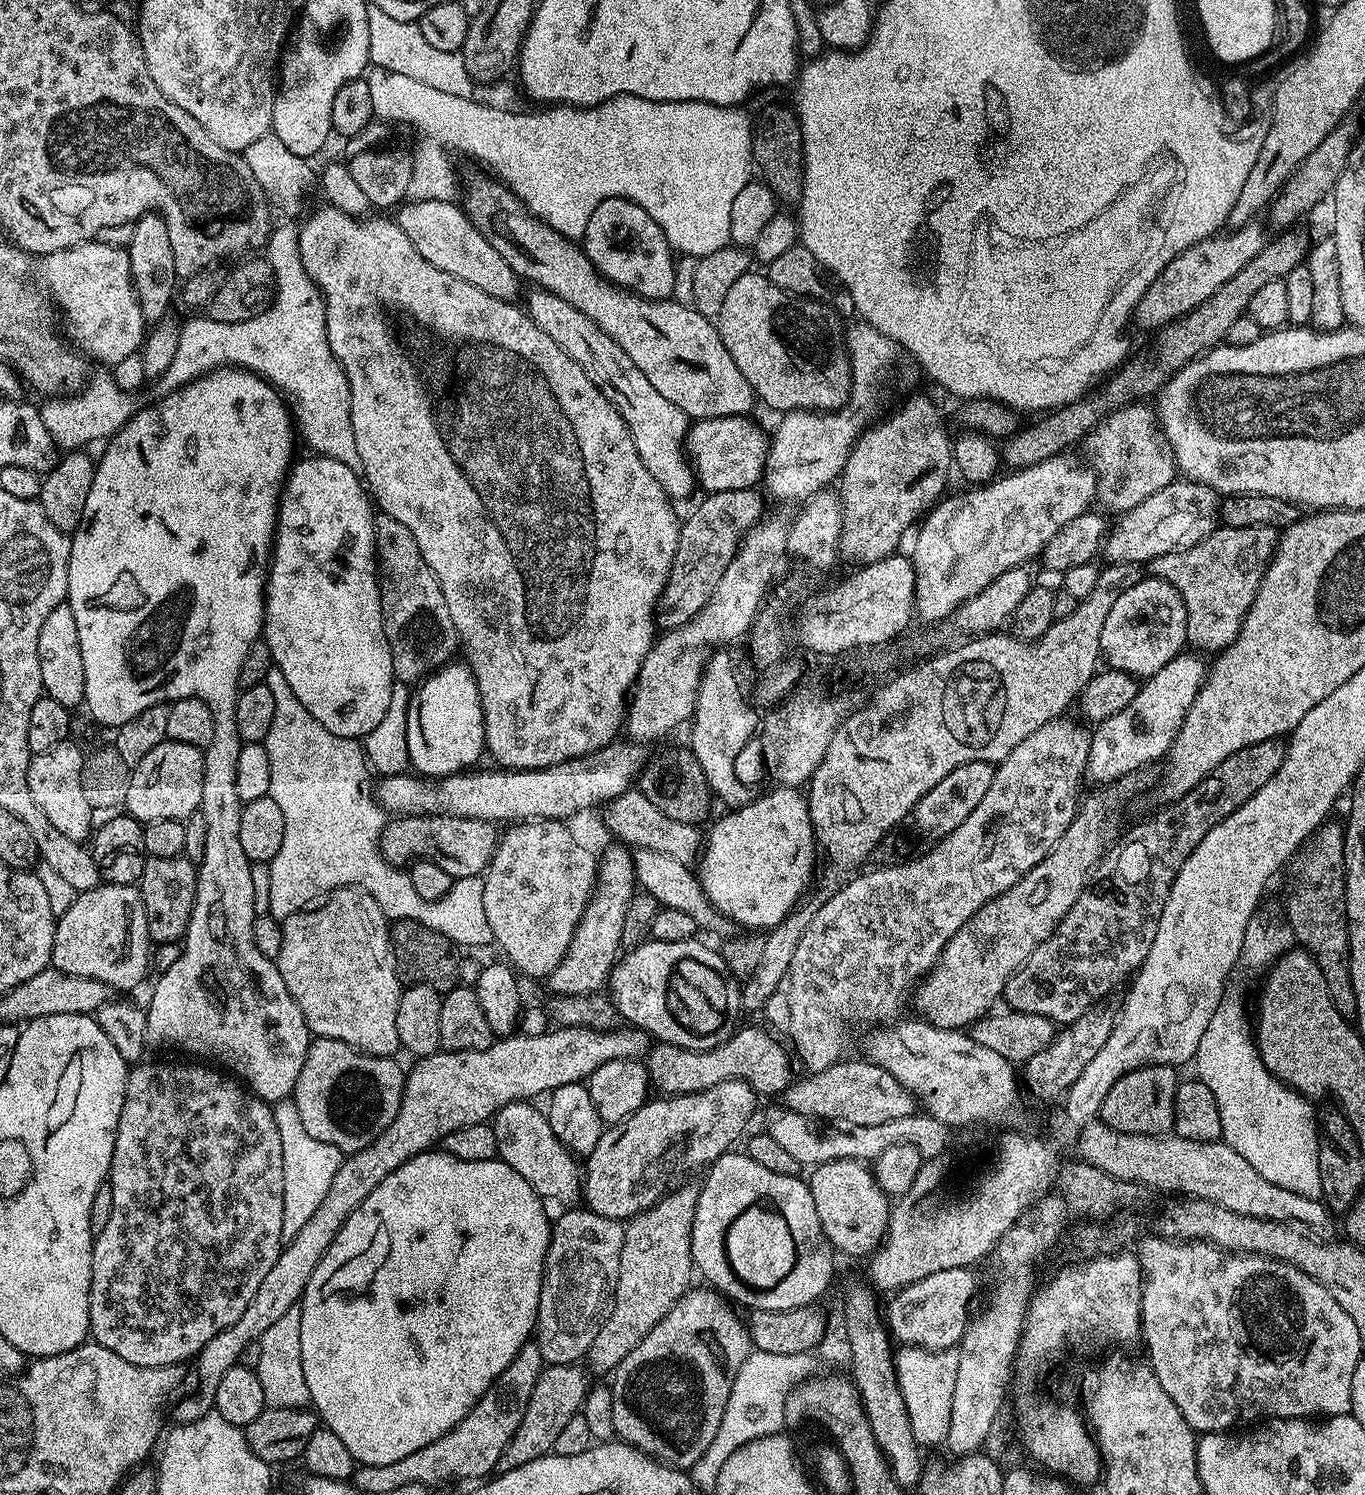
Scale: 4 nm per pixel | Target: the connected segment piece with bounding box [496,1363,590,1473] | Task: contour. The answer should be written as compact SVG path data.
M579 1363L549 1364L541 1372L534 1386L534 1394L530 1394L526 1414L522 1414L522 1422L514 1438L510 1438L506 1450L502 1450L502 1458L498 1458L497 1473L509 1472L518 1466L526 1466L526 1462L534 1462L552 1452L554 1438L558 1438L558 1433L565 1428L566 1422L570 1422L570 1418L574 1418L581 1411L590 1389L589 1373L580 1367Z

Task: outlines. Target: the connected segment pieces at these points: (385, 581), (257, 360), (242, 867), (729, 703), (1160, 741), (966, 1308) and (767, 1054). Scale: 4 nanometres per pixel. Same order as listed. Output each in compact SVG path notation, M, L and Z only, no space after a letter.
M383 514L375 517L376 522L376 559L378 561L378 579L380 581L380 601L384 615L384 629L392 655L392 670L397 681L409 686L423 681L440 671L461 647L460 633L454 626L454 618L450 618L450 606L446 606L446 594L442 594L442 586L426 566L426 558L422 558L422 550L418 550L418 542L414 542L414 534L398 522L398 518L390 518Z
M284 224L273 227L272 235L266 245L266 259L276 275L276 286L272 303L254 318L246 318L242 322L214 322L207 314L200 314L197 320L183 321L178 350L174 354L174 362L170 362L166 374L155 381L155 395L169 396L184 385L215 372L217 368L239 368L245 372L254 372L262 380L268 381L273 388L286 397L290 411L294 417L298 436L312 447L313 453L329 456L342 466L350 466L350 470L360 472L362 458L358 458L358 445L354 443L354 426L350 422L350 386L344 368L330 348L326 332L326 306L324 295L315 280L310 278L300 253L300 234L297 225Z
M234 762L221 766L220 780L205 778L202 782L199 812L202 818L206 818L206 850L202 852L196 869L194 910L184 932L184 949L180 957L161 974L152 997L146 1003L148 1039L153 1045L169 1044L172 1048L189 1052L192 1055L189 1057L211 1062L243 1081L261 1100L279 1102L295 1093L298 1076L306 1062L310 1033L302 1010L298 1010L298 1002L294 1002L290 990L286 990L286 982L282 982L276 962L266 958L266 954L254 946L257 916L251 873L253 863L246 858L242 838L238 835L242 801L237 782L238 766Z
M714 654L708 659L708 665L704 668L704 673L700 679L700 693L696 699L696 710L694 713L694 723L692 728L692 743L690 743L691 752L698 760L702 771L706 776L706 782L711 788L711 794L717 801L728 804L729 809L735 810L744 804L749 804L754 798L754 792L744 785L742 777L736 773L736 759L744 752L744 747L752 740L752 735L757 735L761 727L762 720L754 709L748 705L748 700L744 697L744 692L740 689L740 680L736 677L736 672L732 669L732 660L724 654Z
M1185 650L1175 656L1158 674L1147 677L1139 685L1139 692L1124 710L1095 725L1088 759L1087 775L1103 786L1120 780L1126 774L1147 769L1148 764L1163 761L1186 718L1186 710L1194 702L1204 684L1206 664L1199 655Z
M972 1268L938 1270L930 1278L899 1289L886 1304L886 1327L897 1345L909 1348L929 1348L931 1352L955 1349L964 1337L973 1315L972 1299L976 1296L976 1276Z
M743 1028L733 1032L724 1044L719 1044L717 1048L711 1048L705 1052L655 1043L646 1056L651 1087L655 1091L657 1088L657 1093L660 1094L680 1096L709 1090L710 1087L717 1086L718 1083L726 1082L728 1079L738 1079L748 1083L756 1092L757 1097L779 1097L793 1079L793 1061L790 1056L790 1061L788 1061L783 1048L785 1045L779 1039L772 1040L771 1031L768 1033L760 1028Z

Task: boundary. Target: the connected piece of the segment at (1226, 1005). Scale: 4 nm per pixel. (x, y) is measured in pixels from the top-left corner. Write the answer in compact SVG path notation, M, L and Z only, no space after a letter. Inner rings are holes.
M1258 910L1247 923L1242 950L1228 975L1222 1000L1198 1044L1194 1067L1196 1076L1210 1087L1222 1121L1221 1139L1237 1150L1250 1166L1269 1179L1274 1186L1293 1190L1304 1197L1321 1197L1321 1179L1318 1171L1319 1125L1311 1101L1296 1089L1269 1074L1262 1063L1260 1052L1251 1036L1250 1022L1242 1002L1246 990L1257 983L1272 967L1274 961L1292 950L1295 936L1289 925Z

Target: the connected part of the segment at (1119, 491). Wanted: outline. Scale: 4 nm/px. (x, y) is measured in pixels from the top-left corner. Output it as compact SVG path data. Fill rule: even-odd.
M1144 402L1127 404L1111 412L1088 433L1082 448L1088 451L1087 463L1098 477L1099 507L1109 508L1115 514L1134 510L1138 502L1146 502L1150 494L1158 494L1162 486L1170 486L1178 476L1176 460L1156 423L1155 411Z

